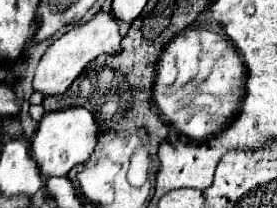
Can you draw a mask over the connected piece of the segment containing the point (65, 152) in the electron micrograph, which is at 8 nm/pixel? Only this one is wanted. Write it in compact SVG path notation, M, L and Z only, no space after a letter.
M85 107L59 109L59 111L45 113L37 123L35 137L31 143L31 153L43 177L67 175L71 167L89 159L89 155L95 149L95 139L97 139L97 127L91 111L87 111Z

